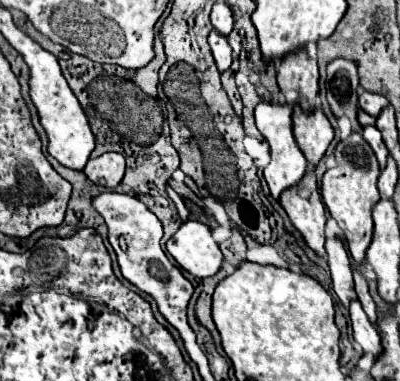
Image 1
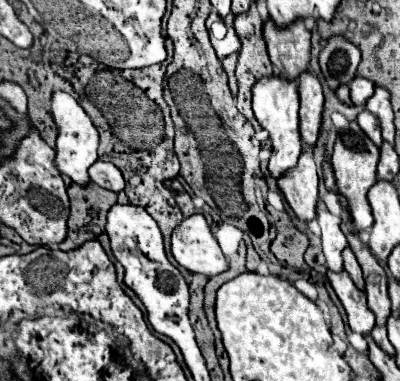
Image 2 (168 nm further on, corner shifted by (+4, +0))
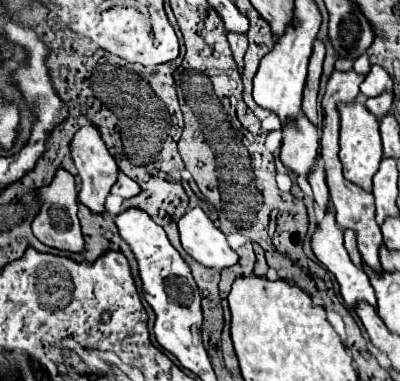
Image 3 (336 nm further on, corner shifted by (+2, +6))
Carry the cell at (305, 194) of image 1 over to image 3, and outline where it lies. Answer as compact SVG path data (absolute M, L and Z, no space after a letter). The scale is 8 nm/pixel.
M304 114L298 116L294 124L286 124L282 128L282 164L296 174L296 178L308 178L310 170L316 166L316 156L320 150L320 136L318 128L308 122Z

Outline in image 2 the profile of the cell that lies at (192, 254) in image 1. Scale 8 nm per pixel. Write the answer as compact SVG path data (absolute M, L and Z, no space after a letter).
M192 214L174 228L172 254L180 266L204 276L216 276L228 268L228 260L202 214Z

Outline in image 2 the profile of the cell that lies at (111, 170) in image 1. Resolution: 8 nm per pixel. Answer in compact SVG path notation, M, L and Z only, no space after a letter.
M98 160L88 172L92 176L92 182L98 184L100 188L106 188L106 190L112 190L112 192L120 192L126 186L120 170L112 162Z

